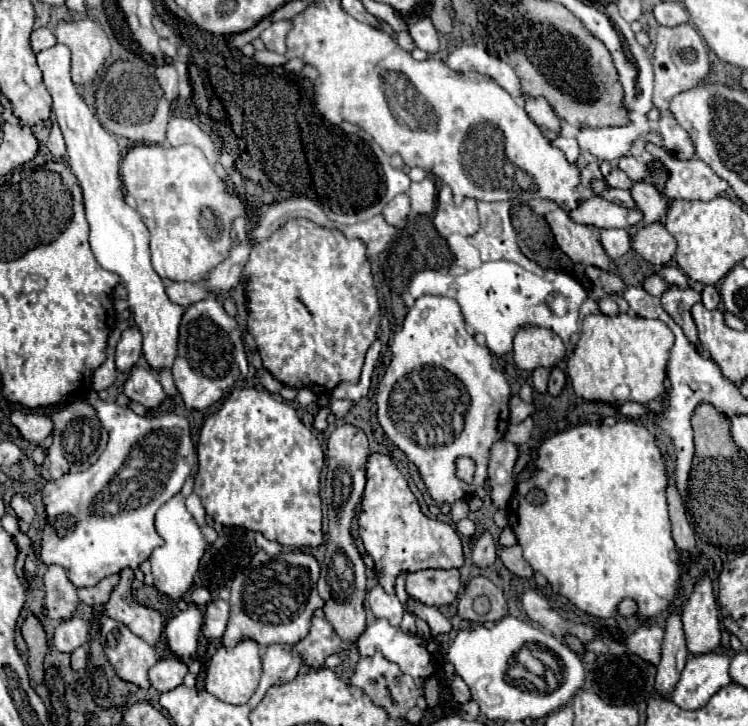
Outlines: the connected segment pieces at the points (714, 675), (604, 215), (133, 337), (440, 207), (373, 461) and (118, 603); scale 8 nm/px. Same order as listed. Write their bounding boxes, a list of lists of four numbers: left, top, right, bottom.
[[673,652,731,710],[569,196,643,228],[115,328,141,372],[433,184,479,238],[359,454,463,592],[105,568,163,646]]

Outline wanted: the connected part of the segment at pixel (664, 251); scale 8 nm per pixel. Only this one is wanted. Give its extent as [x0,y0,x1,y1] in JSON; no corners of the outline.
[631,222,677,266]

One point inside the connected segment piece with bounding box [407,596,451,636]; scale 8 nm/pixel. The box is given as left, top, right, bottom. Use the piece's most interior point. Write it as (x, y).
(437, 622)

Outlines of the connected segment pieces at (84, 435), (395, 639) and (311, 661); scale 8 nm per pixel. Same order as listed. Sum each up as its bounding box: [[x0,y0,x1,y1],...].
[[41,402,107,480],[357,618,439,686],[295,616,353,668]]

